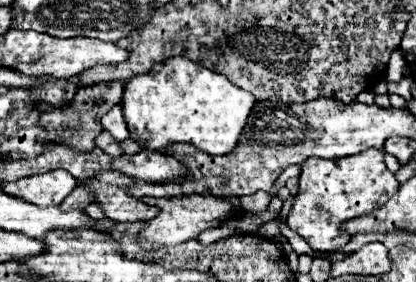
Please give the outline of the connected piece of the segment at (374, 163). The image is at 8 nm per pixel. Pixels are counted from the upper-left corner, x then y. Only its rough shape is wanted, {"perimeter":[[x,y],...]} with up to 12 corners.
{"perimeter":[[384,152],[302,164],[286,218],[314,250],[398,190]]}

